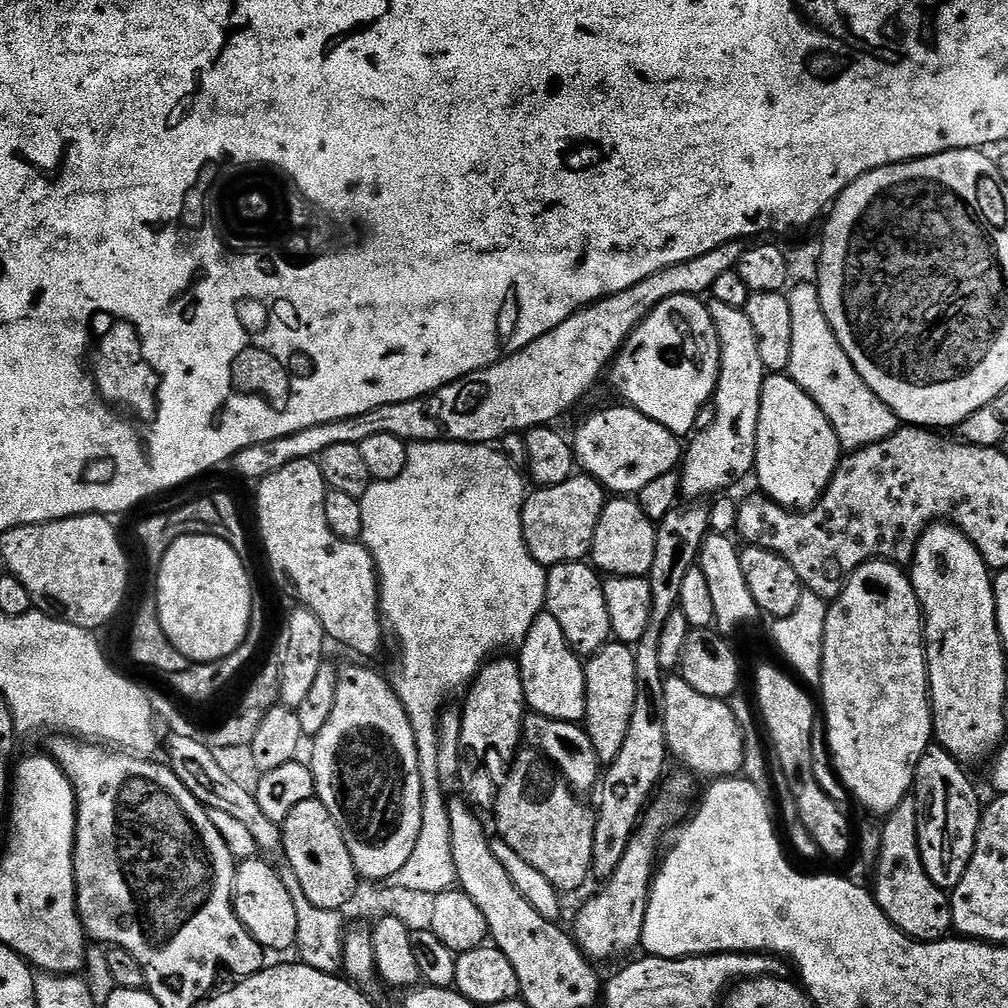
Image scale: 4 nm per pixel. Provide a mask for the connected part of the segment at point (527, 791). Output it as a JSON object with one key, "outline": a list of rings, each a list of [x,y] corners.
{"outline":[[[535,750],[517,751],[512,769],[502,780],[494,796],[494,813],[499,839],[530,862],[542,878],[549,880],[557,892],[576,892],[592,876],[594,850],[594,812],[583,804],[555,768]]]}

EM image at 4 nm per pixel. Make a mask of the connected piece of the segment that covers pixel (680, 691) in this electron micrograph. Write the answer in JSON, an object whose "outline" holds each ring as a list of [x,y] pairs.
{"outline":[[[672,674],[665,679],[664,733],[671,759],[685,764],[689,773],[705,776],[708,782],[736,778],[744,771],[741,717],[736,716],[730,705],[728,700],[698,694],[698,690],[680,679],[679,675]]]}

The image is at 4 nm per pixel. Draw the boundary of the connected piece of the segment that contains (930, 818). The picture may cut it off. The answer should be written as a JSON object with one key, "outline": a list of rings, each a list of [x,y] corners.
{"outline":[[[933,742],[926,754],[918,758],[914,799],[918,810],[918,846],[922,854],[922,866],[937,886],[951,890],[962,882],[966,866],[974,854],[976,835],[980,825],[982,803],[976,797],[976,788],[964,773],[965,765],[951,756],[945,748]]]}

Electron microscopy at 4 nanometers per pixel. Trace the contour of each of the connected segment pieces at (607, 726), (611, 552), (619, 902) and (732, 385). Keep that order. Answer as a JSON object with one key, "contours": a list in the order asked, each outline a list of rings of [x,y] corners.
{"contours":[[[[609,642],[592,656],[584,666],[586,678],[586,710],[582,726],[594,742],[594,750],[601,765],[607,766],[618,758],[622,750],[626,729],[630,727],[630,714],[634,714],[634,698],[638,691],[638,674],[634,667],[634,651],[629,645]]],[[[612,498],[605,503],[602,518],[598,518],[590,560],[605,577],[647,577],[654,561],[654,546],[658,546],[656,524],[642,514],[640,503],[632,498]]],[[[669,775],[659,785],[658,795],[645,811],[636,833],[632,836],[630,846],[626,846],[622,862],[618,862],[618,870],[614,870],[614,874],[610,874],[610,878],[599,885],[600,893],[590,897],[576,916],[575,942],[583,950],[584,955],[593,962],[624,956],[632,947],[640,944],[648,895],[652,889],[652,877],[658,868],[660,839],[663,838],[667,828],[675,829],[689,815],[690,805],[697,795],[695,784],[697,781],[691,775],[683,775],[672,777]]],[[[709,299],[707,306],[720,339],[720,377],[714,397],[717,417],[709,429],[691,437],[692,445],[689,448],[687,445],[682,456],[680,491],[692,502],[703,501],[703,496],[723,493],[739,476],[747,472],[749,475],[753,471],[756,463],[758,410],[766,375],[762,358],[758,355],[754,329],[750,327],[750,318],[746,318],[744,310],[725,306],[714,299]]]]}

